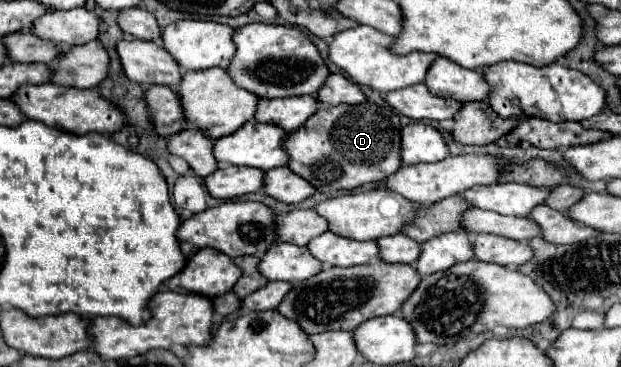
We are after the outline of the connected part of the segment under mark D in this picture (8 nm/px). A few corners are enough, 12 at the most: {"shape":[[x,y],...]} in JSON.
{"shape":[[320,108],[284,140],[318,192],[402,166],[392,108]]}

